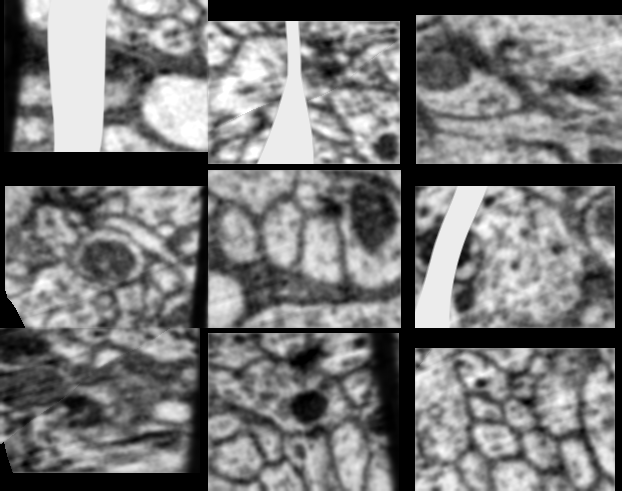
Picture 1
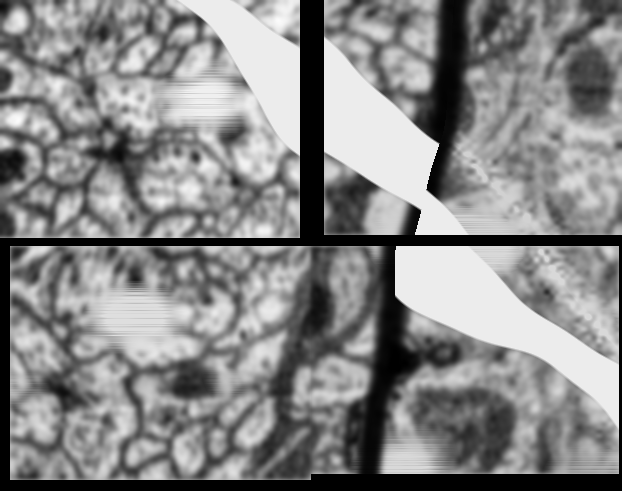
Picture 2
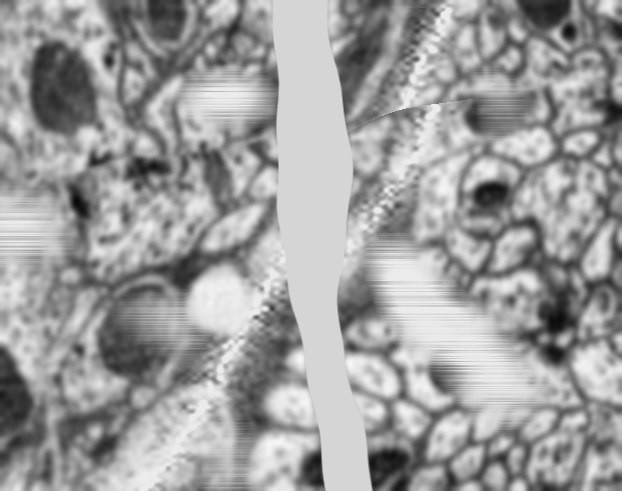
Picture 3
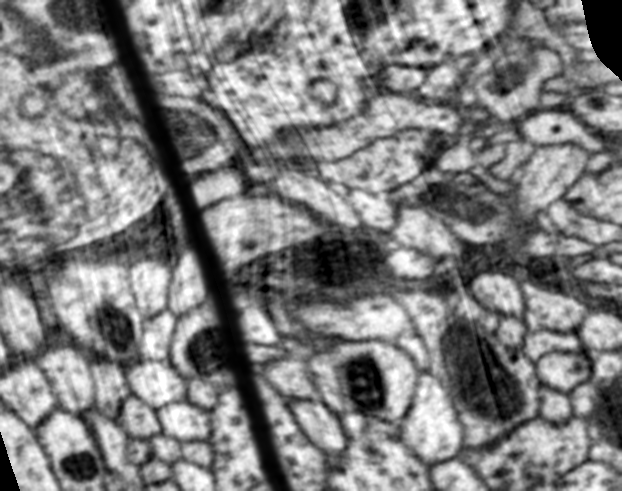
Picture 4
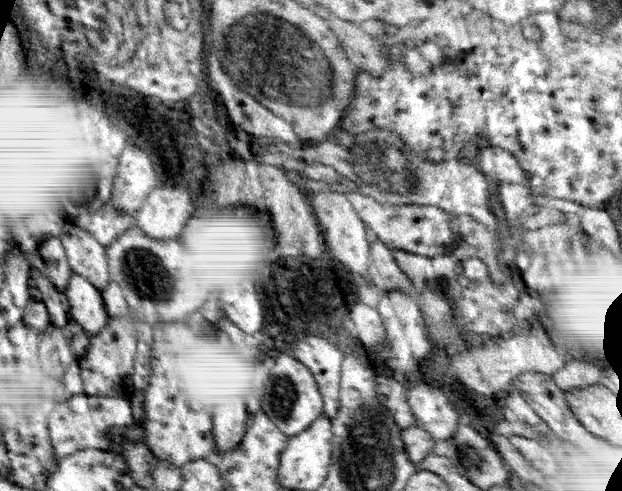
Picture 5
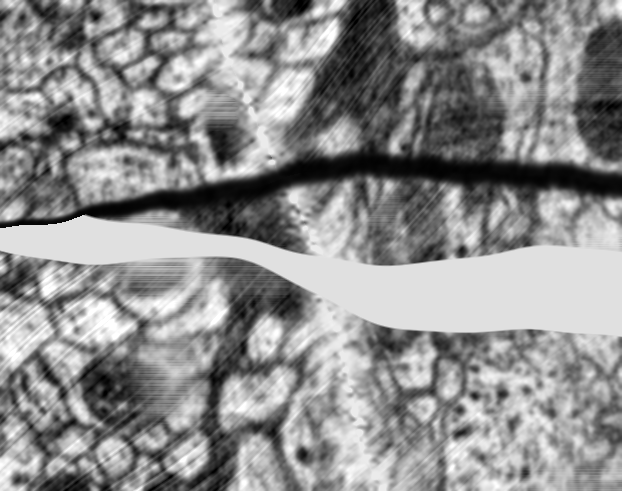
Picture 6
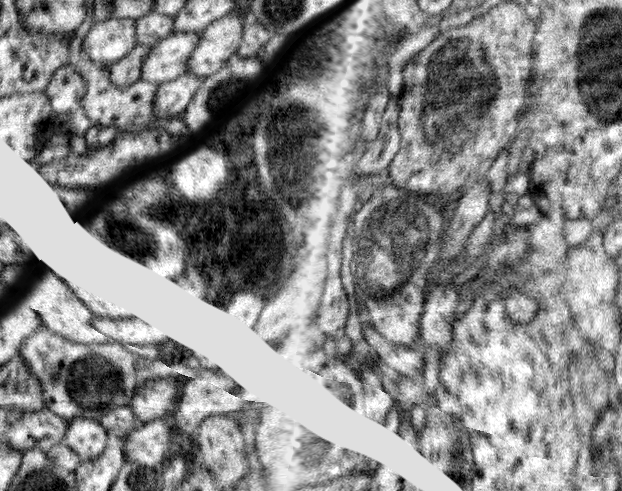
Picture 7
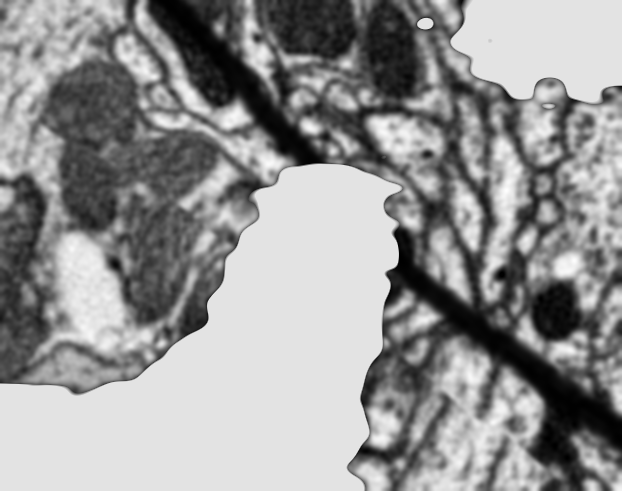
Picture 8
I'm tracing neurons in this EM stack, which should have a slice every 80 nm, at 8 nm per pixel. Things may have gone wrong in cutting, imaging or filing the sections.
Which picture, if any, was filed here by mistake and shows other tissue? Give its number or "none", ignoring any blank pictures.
8

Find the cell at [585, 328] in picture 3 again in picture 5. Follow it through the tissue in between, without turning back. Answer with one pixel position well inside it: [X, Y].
[158, 476]

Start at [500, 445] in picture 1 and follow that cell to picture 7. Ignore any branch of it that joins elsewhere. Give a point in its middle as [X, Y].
[170, 60]

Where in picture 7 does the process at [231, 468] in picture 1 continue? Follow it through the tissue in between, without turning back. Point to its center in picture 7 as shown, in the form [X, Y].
[87, 438]

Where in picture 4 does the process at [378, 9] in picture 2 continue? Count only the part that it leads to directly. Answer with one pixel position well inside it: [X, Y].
[157, 331]

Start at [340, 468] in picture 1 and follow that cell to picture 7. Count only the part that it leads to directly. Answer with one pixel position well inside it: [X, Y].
[42, 299]

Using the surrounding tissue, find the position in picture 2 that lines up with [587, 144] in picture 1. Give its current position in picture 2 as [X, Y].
[572, 14]

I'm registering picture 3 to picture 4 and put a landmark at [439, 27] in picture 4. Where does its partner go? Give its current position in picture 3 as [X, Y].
[96, 43]

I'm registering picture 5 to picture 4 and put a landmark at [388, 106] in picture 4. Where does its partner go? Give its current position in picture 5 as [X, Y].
[476, 185]

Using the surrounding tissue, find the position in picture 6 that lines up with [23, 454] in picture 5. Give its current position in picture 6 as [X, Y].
[21, 52]

